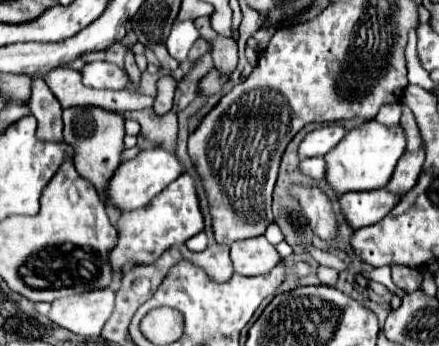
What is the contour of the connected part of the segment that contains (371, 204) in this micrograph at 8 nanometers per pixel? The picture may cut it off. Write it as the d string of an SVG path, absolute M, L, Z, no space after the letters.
M386 188L346 192L340 196L342 212L354 230L380 222L398 202L400 202L400 196Z

